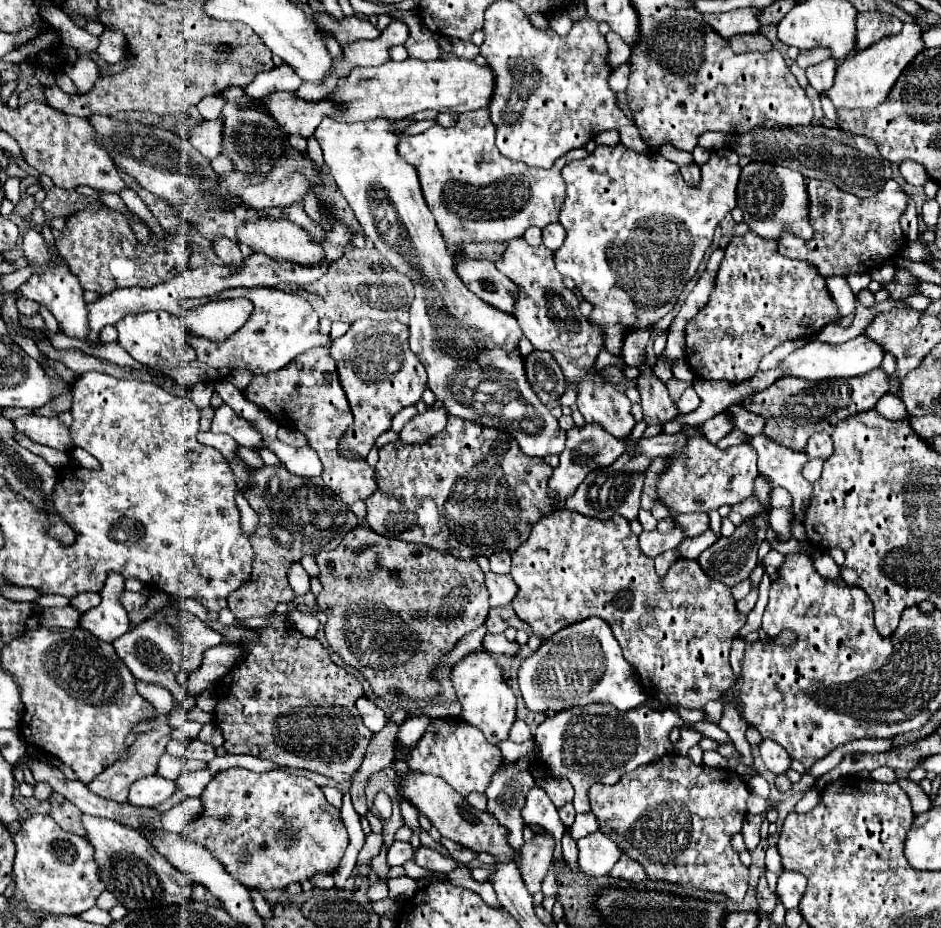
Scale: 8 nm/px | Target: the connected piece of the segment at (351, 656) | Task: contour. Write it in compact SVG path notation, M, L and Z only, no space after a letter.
M357 525L353 527L353 531L349 531L349 535L345 535L345 539L339 543L339 547L335 547L333 551L321 551L321 555L315 557L317 565L321 569L319 573L319 581L323 585L323 591L317 595L317 603L321 603L321 611L327 615L327 623L325 623L325 635L327 641L331 645L331 649L351 667L357 667L359 673L369 681L373 693L381 699L385 699L387 703L395 703L401 699L435 699L441 693L441 683L439 679L435 679L433 671L437 667L437 663L459 643L459 639L471 631L475 631L479 625L485 623L487 619L487 611L489 611L489 593L485 589L483 583L483 571L479 569L479 565L473 559L457 559L455 555L449 553L441 553L437 549L431 547L423 547L423 545L415 545L415 543L405 543L399 539L389 539L383 535L377 535L375 531L369 531L369 527L365 525Z

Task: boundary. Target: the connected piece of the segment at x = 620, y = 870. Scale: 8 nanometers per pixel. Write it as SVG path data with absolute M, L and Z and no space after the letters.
M621 855L621 859L617 861L617 865L611 869L611 875L613 877L623 877L623 879L629 879L631 883L641 883L647 875L645 875L645 869L641 869L641 865L635 861L635 859L629 859L625 855Z

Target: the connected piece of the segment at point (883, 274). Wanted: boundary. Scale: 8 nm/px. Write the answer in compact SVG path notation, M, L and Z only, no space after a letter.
M883 264L880 267L874 268L870 271L872 280L879 282L880 284L885 285L889 281L895 279L895 266Z

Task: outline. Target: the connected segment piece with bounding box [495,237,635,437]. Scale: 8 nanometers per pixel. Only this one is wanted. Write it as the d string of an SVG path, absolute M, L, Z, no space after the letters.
M517 237L509 241L505 255L495 265L519 289L513 313L525 337L533 343L535 349L547 351L553 355L553 359L557 359L557 365L567 379L567 387L577 391L577 407L585 421L599 423L615 437L627 437L635 425L635 419L629 413L631 401L613 387L609 377L595 369L595 359L603 349L601 343L605 341L605 335L601 335L601 331L589 323L589 317L581 315L579 301L571 289L563 285L563 293L559 293L561 273L555 269L553 251L549 251L545 245L531 247L523 237Z

